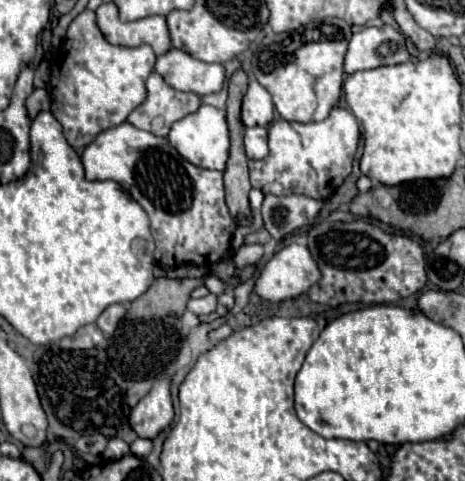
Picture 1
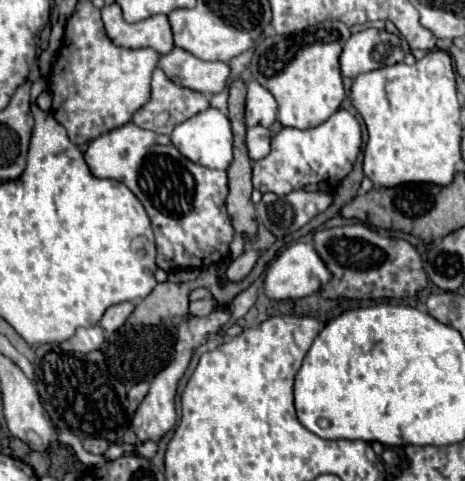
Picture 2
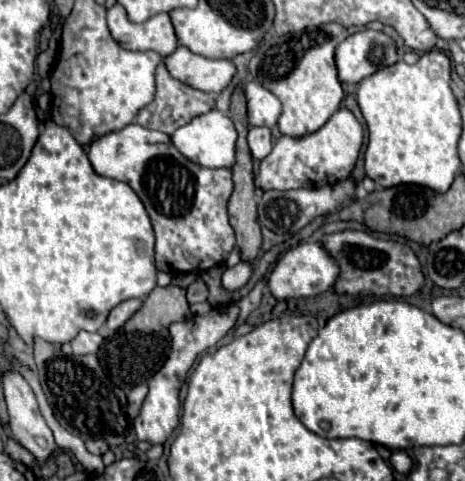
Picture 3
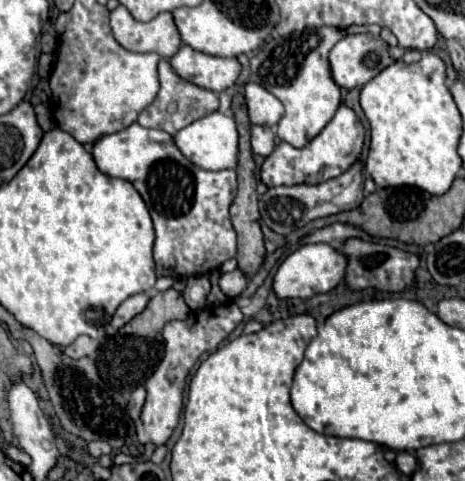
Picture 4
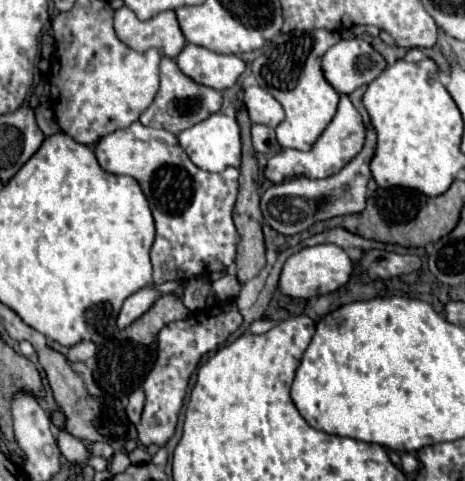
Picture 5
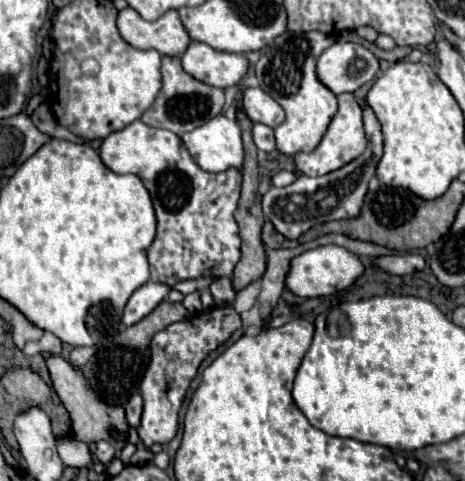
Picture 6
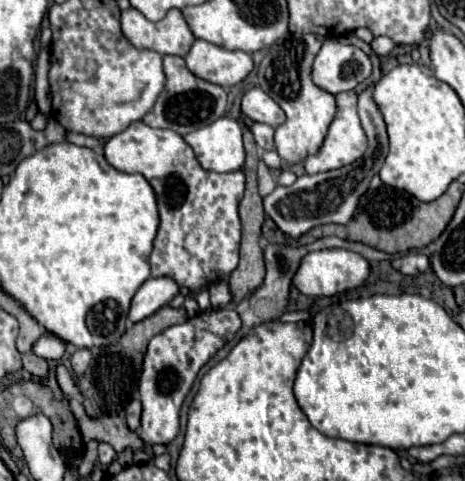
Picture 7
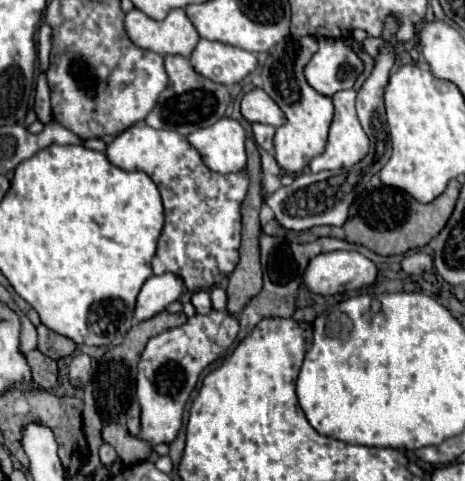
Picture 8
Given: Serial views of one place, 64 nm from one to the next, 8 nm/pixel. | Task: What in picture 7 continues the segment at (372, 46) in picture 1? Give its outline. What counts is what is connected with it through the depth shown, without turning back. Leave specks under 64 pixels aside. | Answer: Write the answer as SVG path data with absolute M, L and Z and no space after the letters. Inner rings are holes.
M334 38L324 40L312 64L314 84L330 94L354 90L356 84L370 76L370 72L372 72L370 58L360 48L340 44Z

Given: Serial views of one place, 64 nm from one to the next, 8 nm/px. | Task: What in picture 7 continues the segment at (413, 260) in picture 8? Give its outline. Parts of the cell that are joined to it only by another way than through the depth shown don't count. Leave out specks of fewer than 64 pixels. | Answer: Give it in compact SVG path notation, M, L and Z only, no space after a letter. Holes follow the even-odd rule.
M406 254L392 262L392 266L402 274L420 274L430 268L430 260L424 254Z

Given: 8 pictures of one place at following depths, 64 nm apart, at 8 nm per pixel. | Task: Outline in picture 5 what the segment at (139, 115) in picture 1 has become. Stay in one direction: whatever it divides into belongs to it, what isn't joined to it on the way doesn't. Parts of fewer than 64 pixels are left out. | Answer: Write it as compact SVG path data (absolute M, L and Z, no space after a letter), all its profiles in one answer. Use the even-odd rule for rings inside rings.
M162 58L160 62L160 90L152 102L152 106L140 116L140 122L144 126L152 128L164 128L168 132L180 134L186 128L192 128L192 124L198 124L200 120L206 120L208 116L216 114L222 106L222 94L214 88L196 84L192 78L184 76L176 64L174 58Z

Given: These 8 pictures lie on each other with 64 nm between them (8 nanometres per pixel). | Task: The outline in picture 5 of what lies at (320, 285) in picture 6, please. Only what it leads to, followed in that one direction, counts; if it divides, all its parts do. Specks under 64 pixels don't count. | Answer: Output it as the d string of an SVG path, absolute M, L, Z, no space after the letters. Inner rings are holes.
M320 244L320 246L304 248L286 260L284 270L280 274L280 290L282 294L292 298L314 298L314 296L330 294L350 280L352 270L354 270L354 262L336 244Z

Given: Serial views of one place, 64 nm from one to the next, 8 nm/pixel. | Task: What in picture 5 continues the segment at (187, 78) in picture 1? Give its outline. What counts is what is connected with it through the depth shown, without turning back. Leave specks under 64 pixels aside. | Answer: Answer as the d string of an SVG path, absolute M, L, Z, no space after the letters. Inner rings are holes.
M186 44L176 62L188 78L214 90L232 88L246 68L244 60L238 56L218 54L196 44Z

